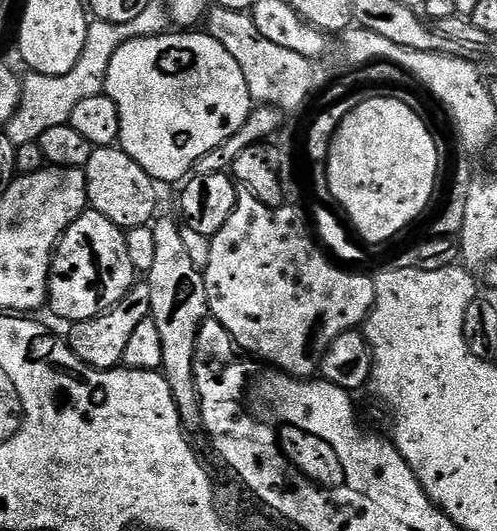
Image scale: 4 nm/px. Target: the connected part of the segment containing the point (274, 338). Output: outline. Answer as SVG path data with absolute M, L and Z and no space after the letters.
M238 185L235 212L231 212L227 224L223 224L223 228L219 228L216 236L210 238L210 256L203 269L205 283L207 284L210 315L219 324L223 324L223 328L227 328L227 332L232 336L233 341L246 355L257 360L264 360L270 367L282 370L284 374L291 374L294 378L312 379L318 373L321 357L327 352L327 348L331 348L331 344L336 338L343 336L343 332L358 329L368 318L369 311L372 310L373 301L375 300L375 284L370 275L352 274L349 271L352 269L342 268L336 261L333 261L334 263L329 261L333 260L319 245L318 239L311 233L310 219L309 222L305 219L305 214L299 207L292 206L292 204L268 206L263 204L263 200L256 198L247 187Z

